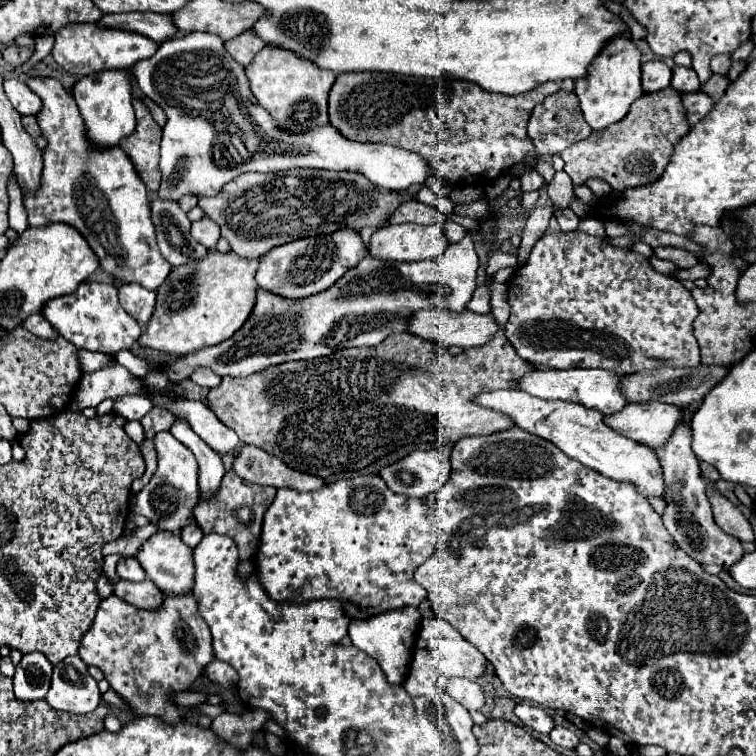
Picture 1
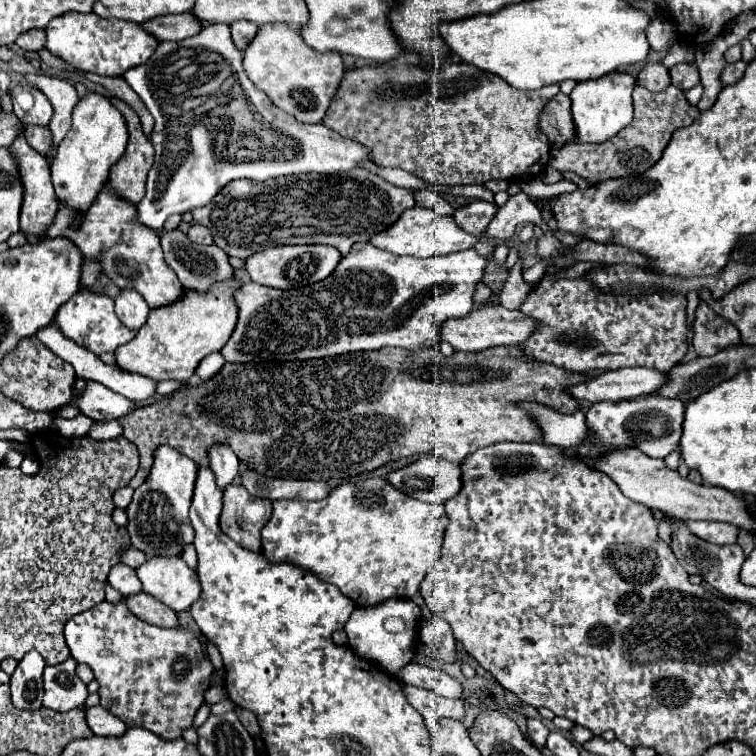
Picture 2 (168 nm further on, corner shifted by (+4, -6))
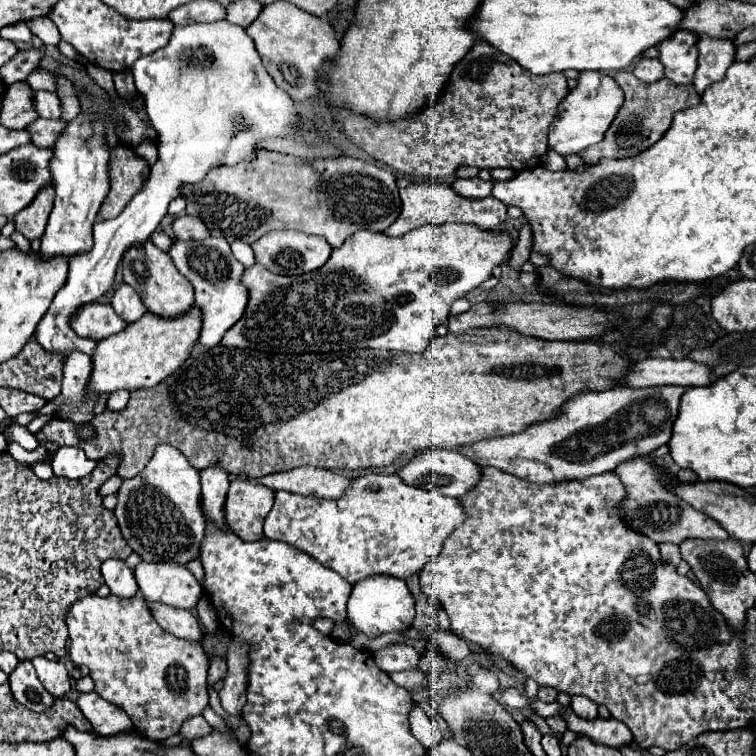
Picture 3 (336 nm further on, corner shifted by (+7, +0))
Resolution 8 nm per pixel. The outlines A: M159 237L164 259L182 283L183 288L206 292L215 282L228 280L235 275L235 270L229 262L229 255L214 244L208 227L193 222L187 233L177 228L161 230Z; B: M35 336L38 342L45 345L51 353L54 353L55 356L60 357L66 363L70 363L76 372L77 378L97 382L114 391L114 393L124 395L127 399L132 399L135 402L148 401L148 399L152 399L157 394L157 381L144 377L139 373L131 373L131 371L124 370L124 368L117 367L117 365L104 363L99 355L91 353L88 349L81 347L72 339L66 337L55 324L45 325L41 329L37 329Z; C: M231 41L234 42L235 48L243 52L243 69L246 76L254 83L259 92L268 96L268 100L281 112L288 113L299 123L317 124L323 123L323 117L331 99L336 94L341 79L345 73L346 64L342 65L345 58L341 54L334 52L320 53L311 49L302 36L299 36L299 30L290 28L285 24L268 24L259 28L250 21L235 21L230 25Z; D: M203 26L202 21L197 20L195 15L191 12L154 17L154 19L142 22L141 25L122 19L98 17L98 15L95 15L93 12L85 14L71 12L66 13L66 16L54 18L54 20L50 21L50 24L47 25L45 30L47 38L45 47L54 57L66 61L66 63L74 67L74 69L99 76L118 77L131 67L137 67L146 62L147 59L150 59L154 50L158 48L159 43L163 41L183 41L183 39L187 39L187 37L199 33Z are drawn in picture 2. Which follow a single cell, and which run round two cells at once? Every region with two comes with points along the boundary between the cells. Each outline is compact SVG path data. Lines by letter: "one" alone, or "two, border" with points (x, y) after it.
A: two, border (187, 233), (186, 236), (193, 242), (202, 245), (213, 244)
B: one
C: two, border (258, 27), (253, 39), (243, 52)
D: two, border (140, 25), (144, 31), (159, 42)

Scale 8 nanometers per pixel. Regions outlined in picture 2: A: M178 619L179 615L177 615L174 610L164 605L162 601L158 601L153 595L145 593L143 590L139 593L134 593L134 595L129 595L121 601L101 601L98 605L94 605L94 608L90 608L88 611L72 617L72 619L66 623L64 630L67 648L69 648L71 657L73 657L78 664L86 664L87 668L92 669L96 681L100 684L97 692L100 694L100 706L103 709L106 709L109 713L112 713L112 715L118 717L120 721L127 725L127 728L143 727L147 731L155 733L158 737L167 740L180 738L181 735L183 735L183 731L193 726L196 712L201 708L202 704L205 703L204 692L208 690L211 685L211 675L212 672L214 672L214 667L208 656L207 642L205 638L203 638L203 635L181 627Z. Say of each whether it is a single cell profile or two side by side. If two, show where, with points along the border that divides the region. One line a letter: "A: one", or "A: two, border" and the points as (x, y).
A: two, border (123, 599), (127, 608), (146, 622), (166, 628), (179, 626)

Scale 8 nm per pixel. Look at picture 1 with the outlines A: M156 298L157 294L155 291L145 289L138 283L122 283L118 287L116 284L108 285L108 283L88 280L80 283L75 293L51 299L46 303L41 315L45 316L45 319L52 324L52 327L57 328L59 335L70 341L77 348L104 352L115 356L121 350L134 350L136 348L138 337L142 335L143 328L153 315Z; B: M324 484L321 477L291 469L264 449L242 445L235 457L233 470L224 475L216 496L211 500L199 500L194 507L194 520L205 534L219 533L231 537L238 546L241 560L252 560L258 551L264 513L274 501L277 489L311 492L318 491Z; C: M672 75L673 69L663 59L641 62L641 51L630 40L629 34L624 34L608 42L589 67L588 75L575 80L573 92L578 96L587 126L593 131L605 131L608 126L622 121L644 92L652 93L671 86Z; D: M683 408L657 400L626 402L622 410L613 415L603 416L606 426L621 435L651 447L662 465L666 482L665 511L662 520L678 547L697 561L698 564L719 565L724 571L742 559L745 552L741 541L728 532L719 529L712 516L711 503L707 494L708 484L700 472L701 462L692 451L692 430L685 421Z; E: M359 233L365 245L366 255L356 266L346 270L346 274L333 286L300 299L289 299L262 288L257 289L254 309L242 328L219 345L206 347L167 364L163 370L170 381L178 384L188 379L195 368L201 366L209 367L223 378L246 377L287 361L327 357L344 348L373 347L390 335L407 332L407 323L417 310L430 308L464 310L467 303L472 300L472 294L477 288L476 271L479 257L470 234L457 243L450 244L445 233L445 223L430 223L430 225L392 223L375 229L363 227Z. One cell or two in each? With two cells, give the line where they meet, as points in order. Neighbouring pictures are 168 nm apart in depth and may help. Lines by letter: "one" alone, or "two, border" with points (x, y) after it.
A: two, border (118, 287), (119, 304), (143, 327)
B: two, border (232, 472), (235, 472), (250, 483), (263, 486), (270, 485), (276, 490)
C: two, border (643, 62), (640, 66), (640, 81), (644, 91)
D: two, border (684, 418), (675, 427), (667, 442), (655, 450)
E: two, border (372, 229), (368, 250), (375, 257), (388, 261), (433, 258), (451, 244)

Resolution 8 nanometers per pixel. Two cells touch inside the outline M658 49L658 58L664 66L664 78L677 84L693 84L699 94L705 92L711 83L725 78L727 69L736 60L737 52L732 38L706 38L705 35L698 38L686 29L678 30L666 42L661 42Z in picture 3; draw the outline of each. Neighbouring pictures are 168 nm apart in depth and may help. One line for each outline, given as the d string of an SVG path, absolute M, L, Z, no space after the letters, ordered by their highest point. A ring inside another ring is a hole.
M686 29L678 30L658 46L664 78L677 84L693 84L698 66L697 38Z
M702 35L702 38L697 38L697 50L698 66L694 75L693 86L695 86L699 94L702 94L711 83L716 83L716 81L725 78L727 69L736 60L737 48L732 38L716 39L706 38L705 35Z

